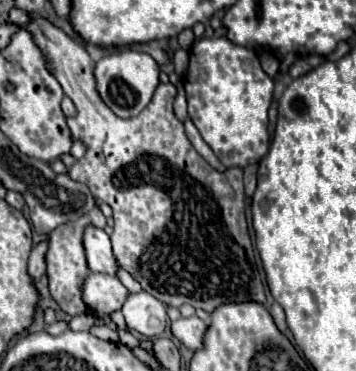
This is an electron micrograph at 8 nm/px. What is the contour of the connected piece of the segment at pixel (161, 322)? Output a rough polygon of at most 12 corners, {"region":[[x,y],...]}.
{"region":[[148,292],[128,294],[128,328],[148,340],[168,326],[166,306]]}

